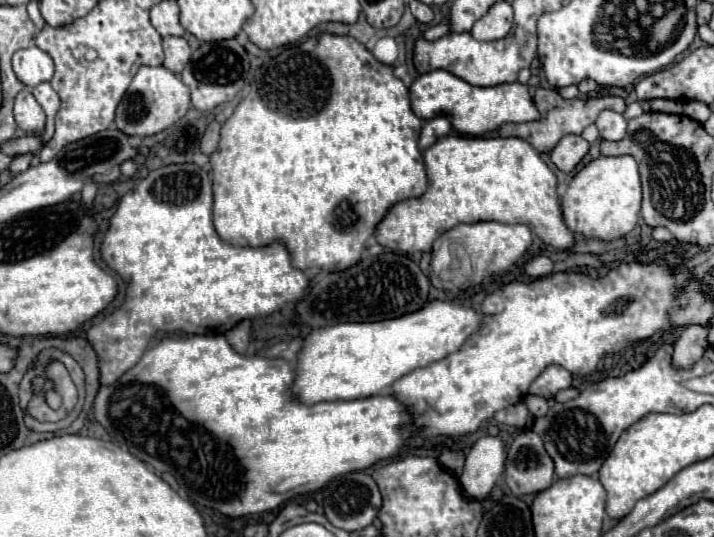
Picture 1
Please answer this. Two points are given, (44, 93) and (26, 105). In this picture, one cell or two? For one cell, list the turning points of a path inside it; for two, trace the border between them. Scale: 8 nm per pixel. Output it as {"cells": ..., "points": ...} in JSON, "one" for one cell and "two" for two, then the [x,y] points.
{"cells":"two","points":[[31,89],[33,95],[35,96],[35,99],[41,104],[41,107],[44,109],[44,112],[46,113],[46,127],[41,135]]}

